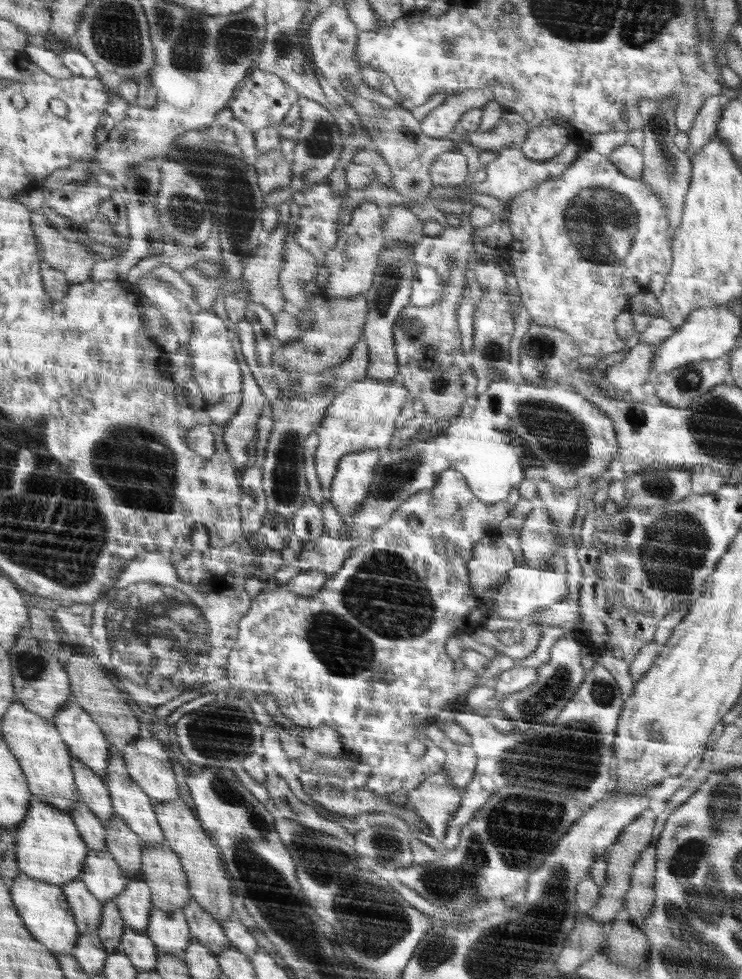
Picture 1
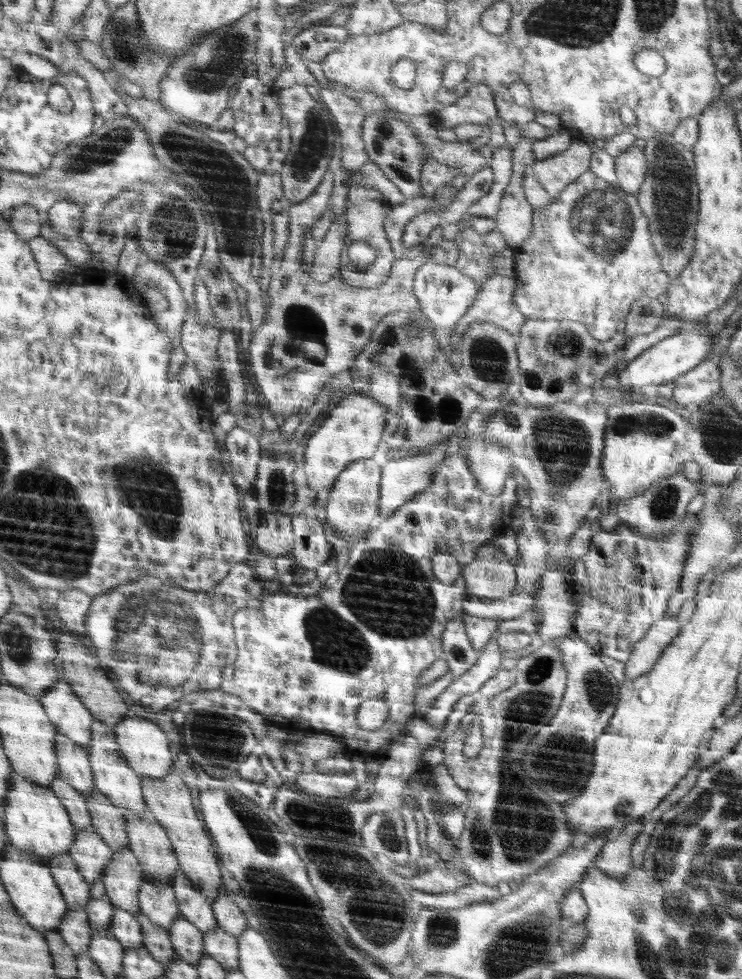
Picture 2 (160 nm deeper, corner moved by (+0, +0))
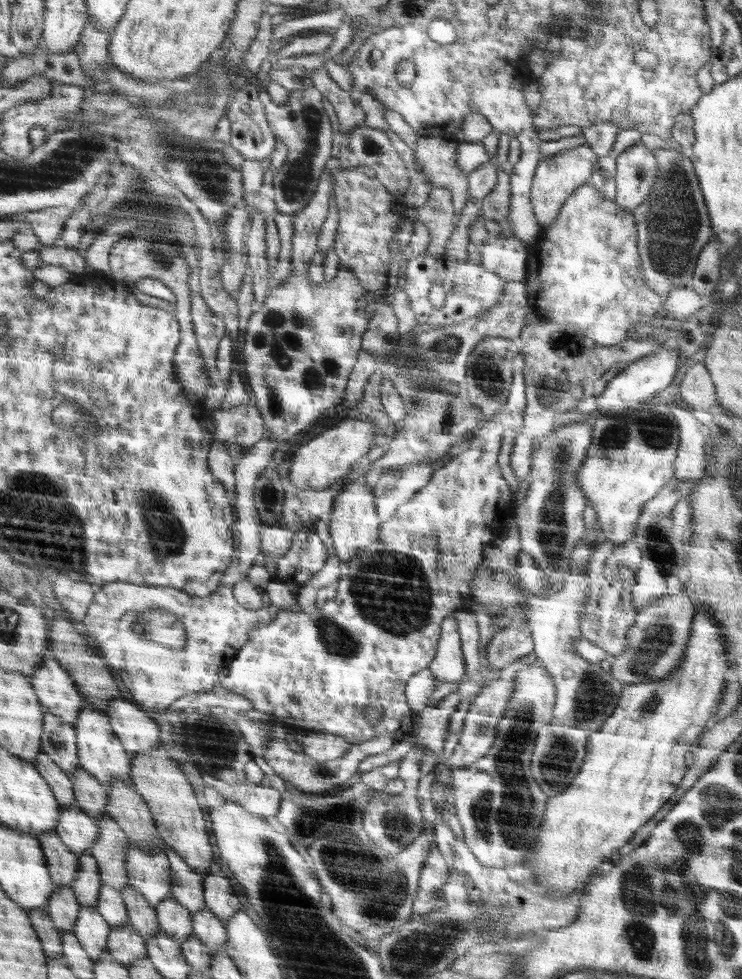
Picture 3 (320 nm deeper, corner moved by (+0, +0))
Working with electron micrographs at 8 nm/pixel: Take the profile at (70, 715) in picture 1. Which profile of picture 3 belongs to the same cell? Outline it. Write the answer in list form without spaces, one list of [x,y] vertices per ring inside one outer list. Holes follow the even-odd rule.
[[[50,652],[44,655],[44,666],[35,672],[32,681],[47,710],[73,726],[84,708],[83,695],[67,669]]]

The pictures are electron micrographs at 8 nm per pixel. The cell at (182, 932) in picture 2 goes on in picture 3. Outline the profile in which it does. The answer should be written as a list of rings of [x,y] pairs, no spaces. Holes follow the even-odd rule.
[[[171,895],[155,907],[160,928],[170,935],[176,944],[184,944],[183,942],[193,934],[190,912]]]

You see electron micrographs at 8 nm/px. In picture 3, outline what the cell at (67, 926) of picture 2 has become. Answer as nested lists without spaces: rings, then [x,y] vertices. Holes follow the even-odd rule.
[[[56,888],[52,892],[52,898],[48,900],[49,918],[56,930],[63,933],[73,933],[74,922],[78,920],[78,912],[81,906],[74,897],[71,888]]]

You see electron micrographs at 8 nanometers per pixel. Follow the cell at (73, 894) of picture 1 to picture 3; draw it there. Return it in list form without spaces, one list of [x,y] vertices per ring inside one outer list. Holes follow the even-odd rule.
[[[45,832],[40,838],[47,853],[48,868],[56,888],[72,888],[78,870],[78,856],[65,845],[56,832]]]

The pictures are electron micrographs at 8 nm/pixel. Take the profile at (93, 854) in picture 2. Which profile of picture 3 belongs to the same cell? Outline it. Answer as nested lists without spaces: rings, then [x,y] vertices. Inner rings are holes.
[[[76,802],[60,805],[55,832],[73,853],[80,856],[93,847],[92,843],[98,836],[98,825]]]

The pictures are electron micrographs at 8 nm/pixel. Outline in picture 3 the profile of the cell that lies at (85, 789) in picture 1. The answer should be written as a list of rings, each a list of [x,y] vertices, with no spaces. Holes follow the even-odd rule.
[[[46,711],[43,750],[68,776],[78,768],[75,728],[60,717]]]

